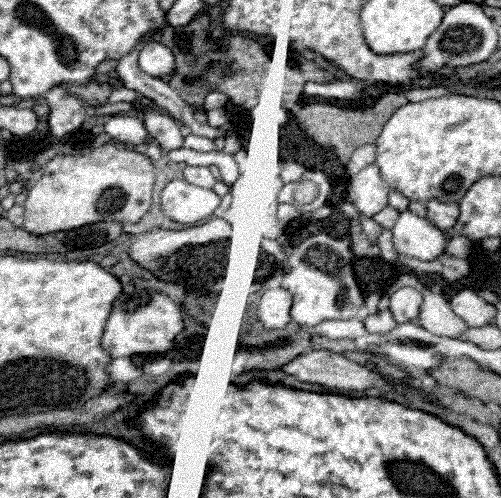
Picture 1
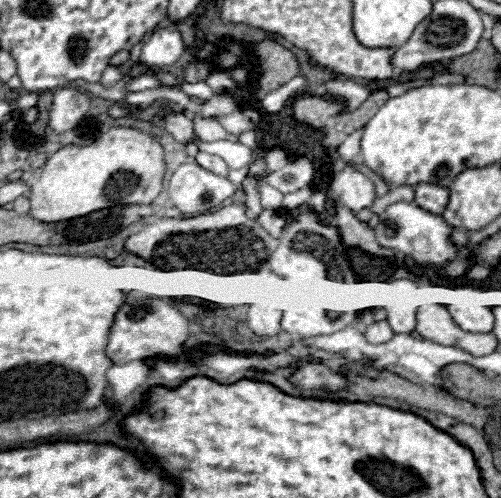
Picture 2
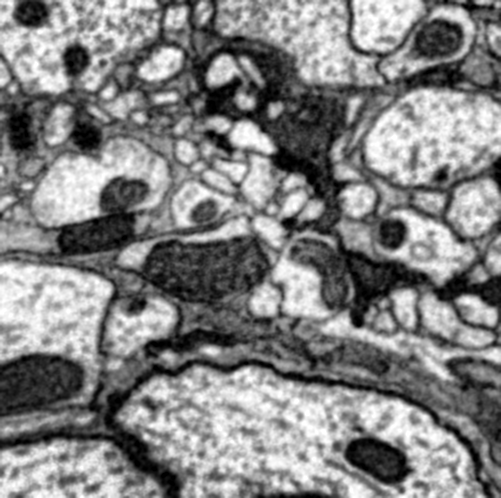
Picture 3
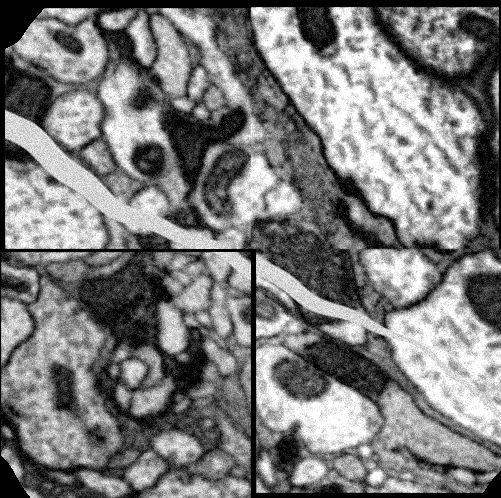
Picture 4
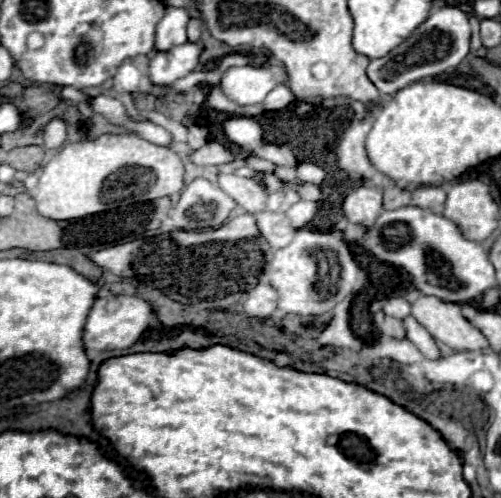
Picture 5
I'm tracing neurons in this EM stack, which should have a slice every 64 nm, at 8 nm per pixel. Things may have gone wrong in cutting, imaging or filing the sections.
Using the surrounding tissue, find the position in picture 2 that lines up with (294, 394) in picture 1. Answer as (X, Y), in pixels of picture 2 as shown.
(283, 402)

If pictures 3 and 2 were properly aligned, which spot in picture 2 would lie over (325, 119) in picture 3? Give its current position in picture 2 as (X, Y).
(327, 114)

